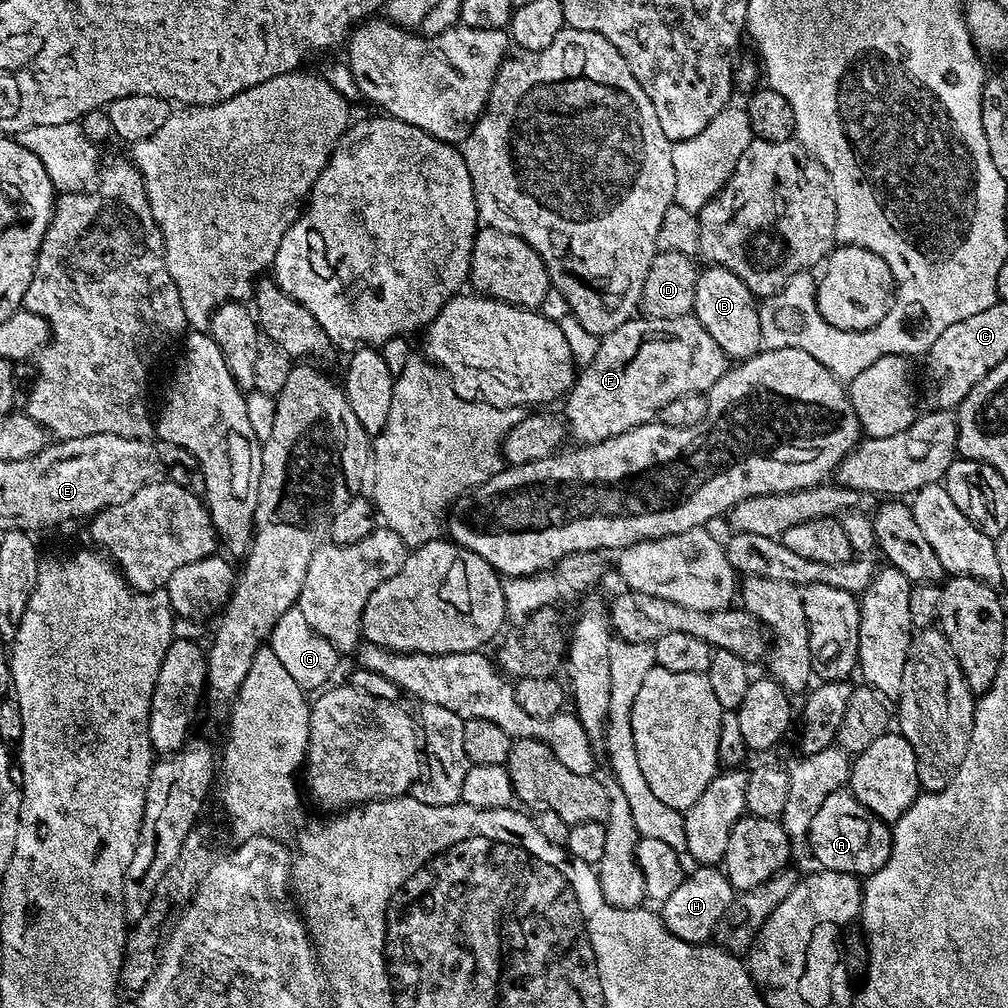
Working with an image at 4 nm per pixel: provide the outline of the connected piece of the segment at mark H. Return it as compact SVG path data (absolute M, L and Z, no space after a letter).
M696 866L685 875L684 881L662 903L658 915L670 931L682 942L691 944L707 944L713 939L716 927L725 923L726 917L732 910L734 889L726 878L723 867Z

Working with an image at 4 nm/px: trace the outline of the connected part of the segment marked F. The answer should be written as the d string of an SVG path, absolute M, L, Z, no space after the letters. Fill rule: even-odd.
M694 314L678 318L649 316L627 320L618 326L618 330L600 337L594 358L579 369L572 387L563 397L562 419L567 435L571 439L573 436L575 443L583 446L626 434L626 430L634 430L643 424L651 424L659 417L666 402L674 402L674 398L682 398L682 394L691 392L708 393L729 367L730 357L722 350L722 346L718 346L718 342L714 342L714 338L710 338L706 326L702 326Z

